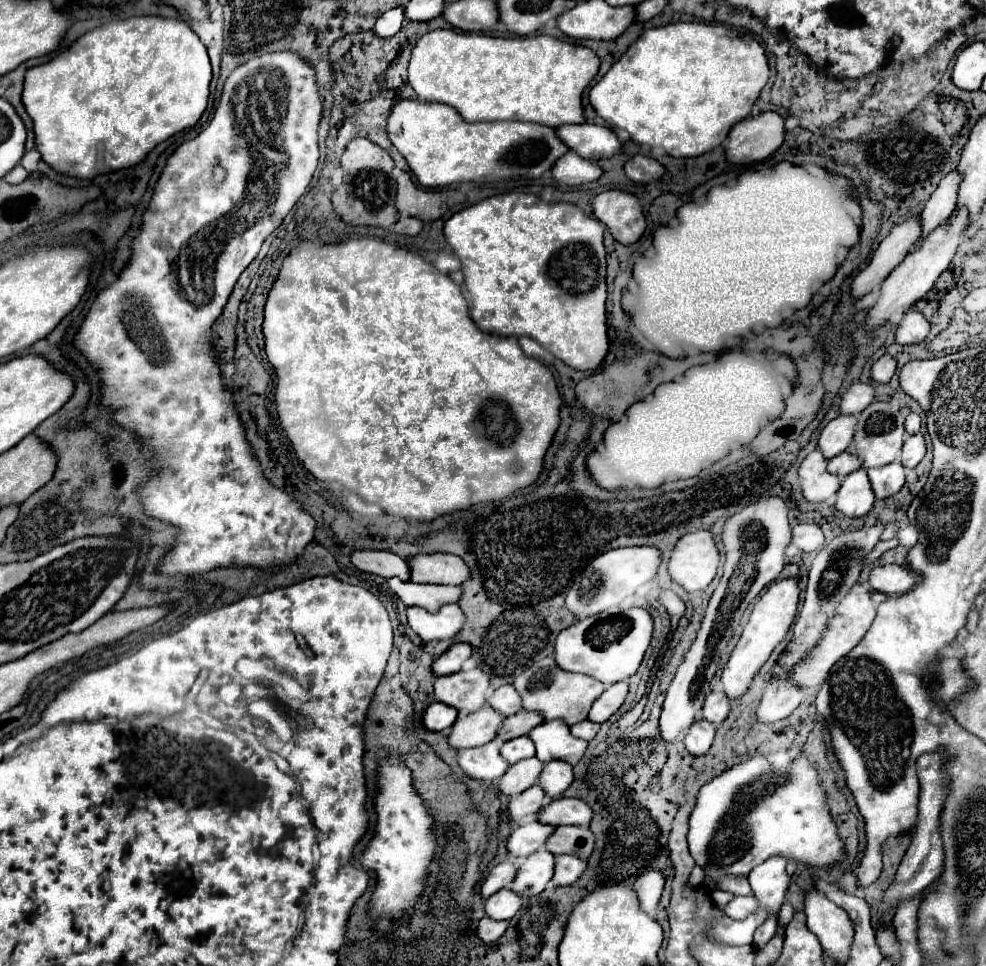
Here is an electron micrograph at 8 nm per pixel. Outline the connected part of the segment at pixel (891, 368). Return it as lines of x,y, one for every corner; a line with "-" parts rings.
890,354
880,356
880,358
874,362
874,366
872,366
872,380
880,382
880,384
890,382
890,378
892,378
894,372
896,372
896,364
898,364
898,362
896,362
894,356
890,356

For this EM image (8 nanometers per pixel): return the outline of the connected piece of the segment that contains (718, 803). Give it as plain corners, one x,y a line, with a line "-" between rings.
804,754
796,758
784,772
772,770
772,764
766,756
754,756
724,770
720,776
704,784
698,792
696,808
690,816
688,844
692,858
706,872
704,884
708,888
714,888
714,882
722,874
746,876
754,866
758,866
758,858
784,856
794,862
806,864
812,870
830,870
832,864
842,862
846,858
844,842
838,836
838,828
830,816
830,806
826,802
826,792
822,788
818,770

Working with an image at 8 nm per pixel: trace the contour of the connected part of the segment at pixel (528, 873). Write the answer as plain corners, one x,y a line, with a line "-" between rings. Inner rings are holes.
540,848
538,852
530,854
522,866
518,868
518,874
514,878
514,886
512,890
526,896
526,892
530,894
540,894
546,884
552,880
554,872
554,854
546,852
544,848

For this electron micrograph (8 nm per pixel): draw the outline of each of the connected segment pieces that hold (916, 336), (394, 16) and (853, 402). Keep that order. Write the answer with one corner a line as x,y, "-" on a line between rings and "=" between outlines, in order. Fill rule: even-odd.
908,312
896,330
896,344
918,344
930,332
928,320
920,312
=
398,6
398,8
392,8
390,12
386,12
384,16
378,18
376,26
374,26
374,32
382,38
388,38
388,36
394,36
400,28
402,28
402,22
404,22
404,8
=
856,382
852,384
840,402
842,414
860,414
864,408
868,408
874,402
874,388
870,384

